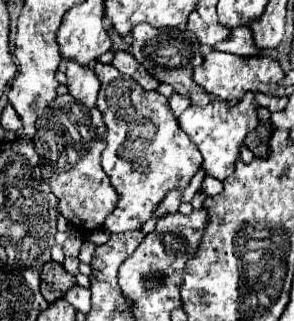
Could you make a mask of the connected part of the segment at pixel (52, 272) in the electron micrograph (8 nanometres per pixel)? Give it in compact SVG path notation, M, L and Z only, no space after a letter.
M51 260L41 268L41 292L47 302L63 298L71 286L75 286L75 276L65 272L61 264Z

